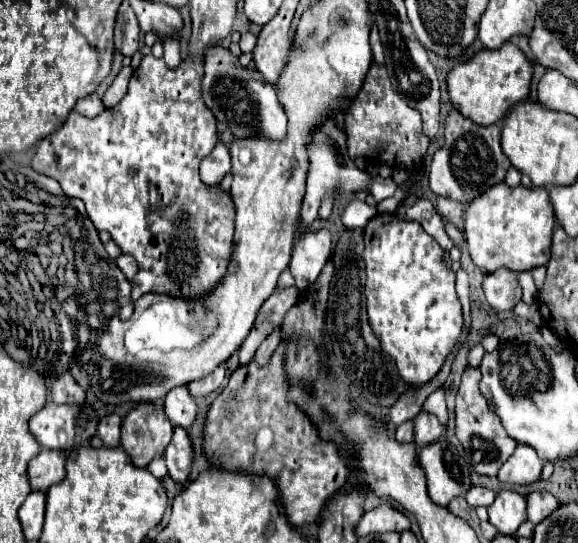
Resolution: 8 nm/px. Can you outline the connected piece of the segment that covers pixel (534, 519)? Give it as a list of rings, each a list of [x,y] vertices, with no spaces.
[[[534,491],[527,500],[527,520],[538,525],[542,519],[546,519],[554,509],[560,507],[560,501],[548,493],[548,491]]]

